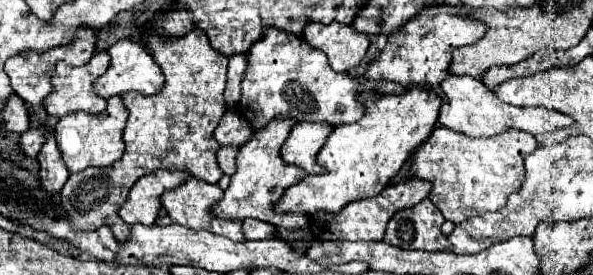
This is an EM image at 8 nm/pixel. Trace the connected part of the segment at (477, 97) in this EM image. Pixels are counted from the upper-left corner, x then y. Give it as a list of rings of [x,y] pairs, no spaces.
[[[449,76],[443,84],[441,84],[443,92],[445,92],[445,102],[441,106],[441,114],[439,114],[439,122],[443,126],[447,126],[449,130],[461,132],[465,136],[471,138],[489,138],[493,134],[501,134],[507,132],[509,128],[515,130],[523,130],[527,134],[551,134],[557,128],[569,128],[573,126],[573,118],[555,112],[555,110],[547,110],[547,108],[519,108],[519,106],[511,106],[503,100],[499,100],[491,90],[487,90],[481,80],[475,80],[471,76]]]

